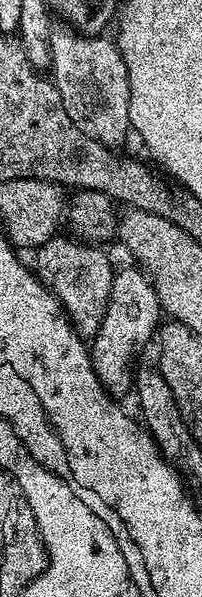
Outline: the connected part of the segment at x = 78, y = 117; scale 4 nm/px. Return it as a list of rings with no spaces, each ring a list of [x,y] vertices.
[[[62,24],[59,30],[58,27],[51,29],[50,47],[52,60],[49,67],[54,70],[52,81],[60,92],[60,100],[64,100],[68,116],[72,116],[74,123],[97,142],[118,148],[132,127],[128,68],[117,45],[111,39],[109,42],[106,36],[80,34],[77,29]]]

